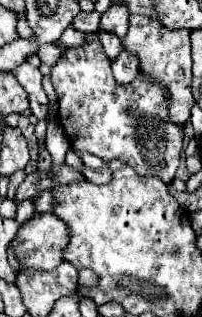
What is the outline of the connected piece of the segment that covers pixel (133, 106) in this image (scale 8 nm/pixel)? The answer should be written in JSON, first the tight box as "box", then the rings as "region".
{"box":[51,34,185,184],"region":[[[89,34],[89,42],[85,46],[67,48],[65,56],[59,58],[55,66],[51,66],[51,82],[59,96],[59,124],[63,126],[71,150],[75,152],[89,152],[93,156],[99,156],[101,160],[109,162],[113,158],[123,160],[127,166],[131,166],[141,176],[157,176],[165,184],[169,184],[175,178],[175,172],[179,168],[179,158],[183,152],[183,136],[185,128],[181,124],[171,122],[169,118],[169,92],[167,88],[153,80],[149,74],[139,72],[137,78],[129,84],[117,84],[111,72],[111,60],[103,52],[103,46],[97,40],[97,34]]]}

